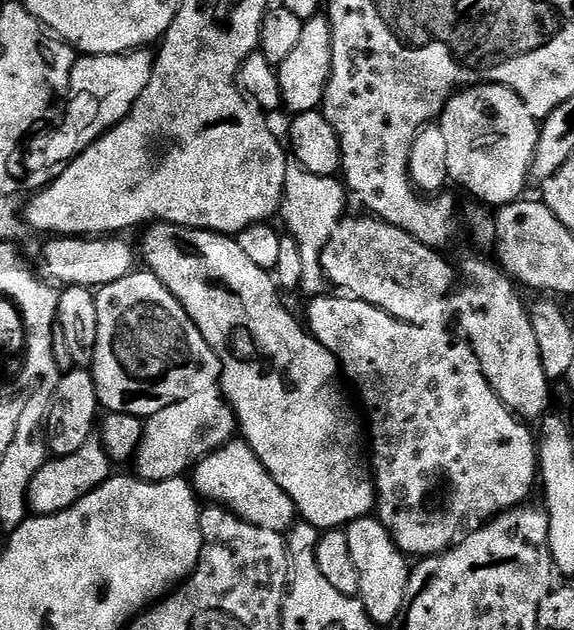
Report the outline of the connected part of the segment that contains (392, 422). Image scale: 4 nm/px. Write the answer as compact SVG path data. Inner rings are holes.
M326 293L320 297L313 297L308 300L309 303L309 323L307 319L307 330L310 335L314 335L327 349L337 358L337 366L343 372L344 378L357 386L357 391L361 394L361 399L365 402L365 407L369 410L369 419L367 415L367 435L373 438L373 451L371 447L371 470L377 485L377 505L375 508L376 518L380 519L381 524L389 530L389 533L395 545L400 551L405 552L406 556L428 557L439 555L443 551L456 547L465 536L484 527L490 519L494 518L502 511L512 511L513 508L522 506L525 499L533 491L533 486L539 483L539 443L529 432L530 424L522 421L508 411L503 405L501 398L491 389L487 377L481 371L481 362L475 357L475 353L465 342L464 338L452 335L449 331L444 331L444 326L430 325L420 327L414 323L405 323L402 319L396 319L394 315L389 315L383 309L371 305L362 299L352 297L341 297L345 299L332 299L332 294ZM431 381L431 391L439 397L437 409L431 407L437 417L453 417L451 421L455 423L453 427L445 427L445 439L437 439L437 429L421 429L421 385L429 385ZM433 503L441 507L441 511L433 511Z

